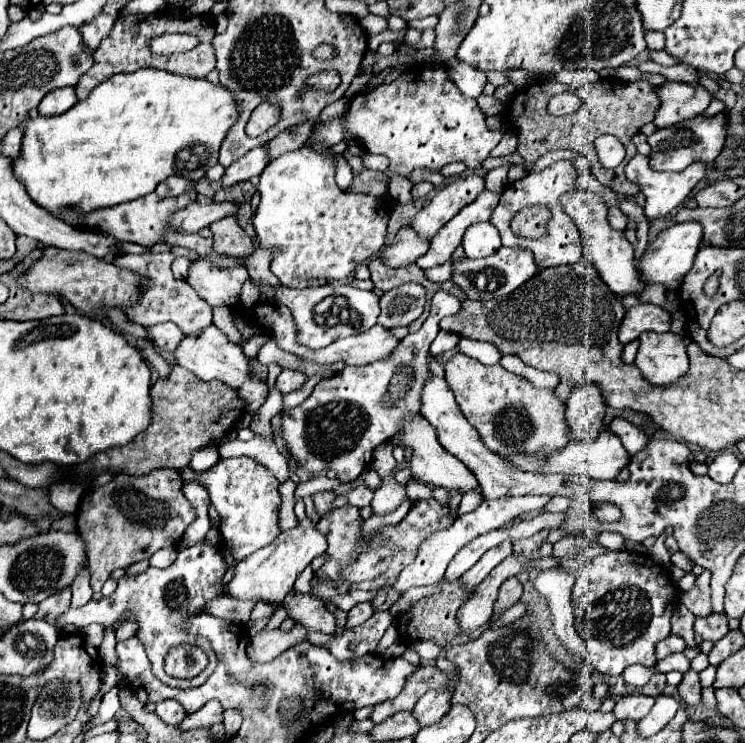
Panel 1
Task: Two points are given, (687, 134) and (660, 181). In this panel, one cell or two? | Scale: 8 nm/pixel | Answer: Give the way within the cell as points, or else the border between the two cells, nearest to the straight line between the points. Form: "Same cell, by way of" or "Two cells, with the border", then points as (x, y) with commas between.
Two cells, with the border (649, 156), (651, 168), (658, 171), (680, 172), (696, 161), (704, 162), (706, 165)

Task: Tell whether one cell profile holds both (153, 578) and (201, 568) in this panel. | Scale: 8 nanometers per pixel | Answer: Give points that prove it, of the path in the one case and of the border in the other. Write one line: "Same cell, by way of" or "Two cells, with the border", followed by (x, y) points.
Same cell, by way of (203, 563)

